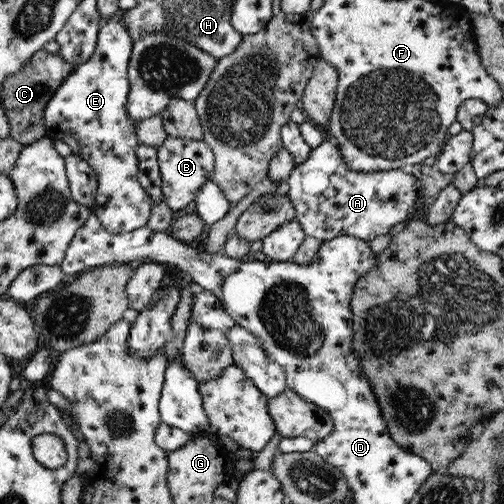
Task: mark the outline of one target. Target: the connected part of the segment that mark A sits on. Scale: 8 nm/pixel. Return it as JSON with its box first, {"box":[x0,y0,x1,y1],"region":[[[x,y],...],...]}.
{"box":[284,137,420,241],"region":[[[326,137],[310,156],[298,165],[295,165],[288,177],[284,192],[295,206],[295,219],[300,222],[306,237],[329,241],[339,236],[353,236],[360,240],[372,240],[389,232],[396,224],[408,221],[416,211],[414,202],[420,190],[419,180],[412,172],[400,168],[374,172],[354,172],[346,166],[338,144],[332,138]]]}

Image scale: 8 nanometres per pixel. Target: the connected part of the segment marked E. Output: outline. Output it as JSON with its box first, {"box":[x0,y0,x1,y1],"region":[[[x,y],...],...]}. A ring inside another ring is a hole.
{"box":[44,11,152,235],"region":[[[124,11],[114,13],[98,31],[96,50],[90,60],[77,65],[74,73],[70,74],[62,85],[52,95],[44,107],[44,126],[46,136],[51,140],[62,140],[73,150],[74,155],[82,157],[90,168],[97,174],[98,188],[95,206],[92,211],[103,229],[112,234],[129,235],[130,232],[148,223],[152,210],[151,196],[142,188],[138,180],[138,159],[136,147],[139,145],[135,121],[130,119],[126,104],[130,93],[129,60],[133,47],[132,37],[125,27]]]}

